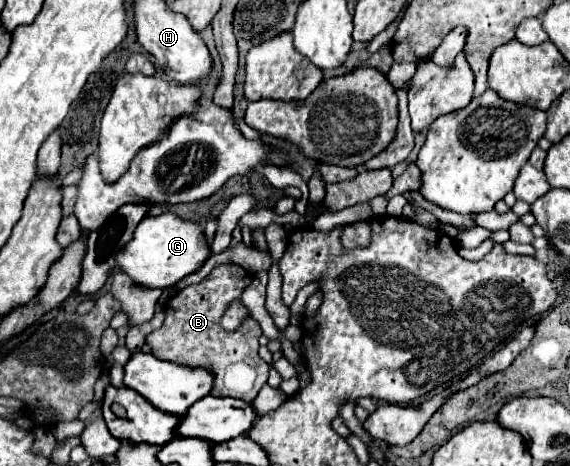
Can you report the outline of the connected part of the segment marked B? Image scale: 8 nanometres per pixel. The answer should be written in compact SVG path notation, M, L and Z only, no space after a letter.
M223 263L217 265L203 281L185 287L177 295L173 295L165 307L165 323L147 337L147 343L153 349L153 355L163 361L187 365L187 367L207 367L215 373L215 387L211 395L215 397L237 397L251 403L259 389L267 381L269 365L257 355L261 327L249 317L241 329L229 333L219 325L219 317L225 307L241 299L243 289L251 281L251 273L241 265Z

